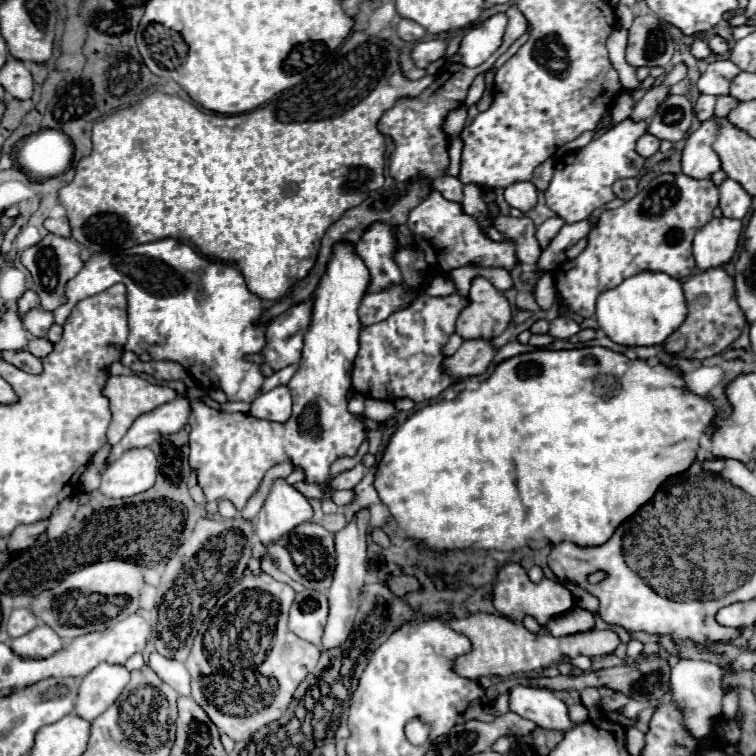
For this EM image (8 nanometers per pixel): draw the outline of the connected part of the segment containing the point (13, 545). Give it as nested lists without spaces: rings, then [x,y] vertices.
[[[40,521],[34,525],[20,525],[12,531],[8,549],[12,551],[12,555],[18,555],[18,553],[30,549],[36,543],[36,537],[40,537],[44,531],[46,531],[46,521]]]

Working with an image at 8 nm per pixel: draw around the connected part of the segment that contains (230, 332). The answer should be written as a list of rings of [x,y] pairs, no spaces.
[[[172,237],[144,243],[144,245],[134,245],[132,249],[124,249],[118,253],[110,253],[110,251],[92,253],[92,257],[80,269],[80,273],[72,277],[72,281],[68,281],[64,289],[66,303],[54,311],[56,323],[64,325],[66,317],[70,315],[70,311],[78,301],[102,293],[116,283],[126,285],[128,325],[130,325],[128,343],[124,345],[126,351],[134,351],[138,355],[148,351],[156,361],[162,359],[176,361],[190,373],[190,377],[196,381],[198,387],[202,389],[218,387],[226,393],[228,401],[252,403],[256,399],[264,375],[260,373],[258,363],[248,361],[246,355],[256,355],[264,349],[264,329],[256,325],[264,309],[262,309],[262,301],[248,291],[242,275],[234,267],[224,263],[212,263],[196,255],[194,249],[188,247],[186,243],[176,241]]]

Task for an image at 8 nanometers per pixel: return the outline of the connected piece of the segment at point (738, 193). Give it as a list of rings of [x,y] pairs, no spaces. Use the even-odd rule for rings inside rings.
[[[726,177],[718,189],[720,189],[722,213],[732,219],[742,219],[752,203],[752,197],[746,193],[746,189],[738,181],[732,181],[730,177]]]

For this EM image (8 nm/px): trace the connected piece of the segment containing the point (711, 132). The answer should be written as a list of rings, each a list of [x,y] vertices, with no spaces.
[[[704,121],[700,129],[692,131],[682,151],[682,173],[694,179],[706,179],[720,169],[720,157],[712,149],[716,135],[714,121]]]

